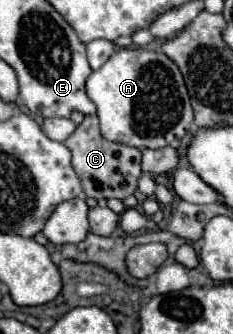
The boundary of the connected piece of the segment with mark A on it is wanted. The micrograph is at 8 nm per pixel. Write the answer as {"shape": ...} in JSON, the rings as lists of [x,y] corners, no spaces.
{"shape":[[[119,49],[109,61],[93,71],[87,79],[87,97],[97,105],[97,117],[101,121],[101,135],[113,143],[123,143],[137,149],[159,149],[183,139],[193,123],[193,109],[189,93],[179,67],[165,55],[149,49]]]}

